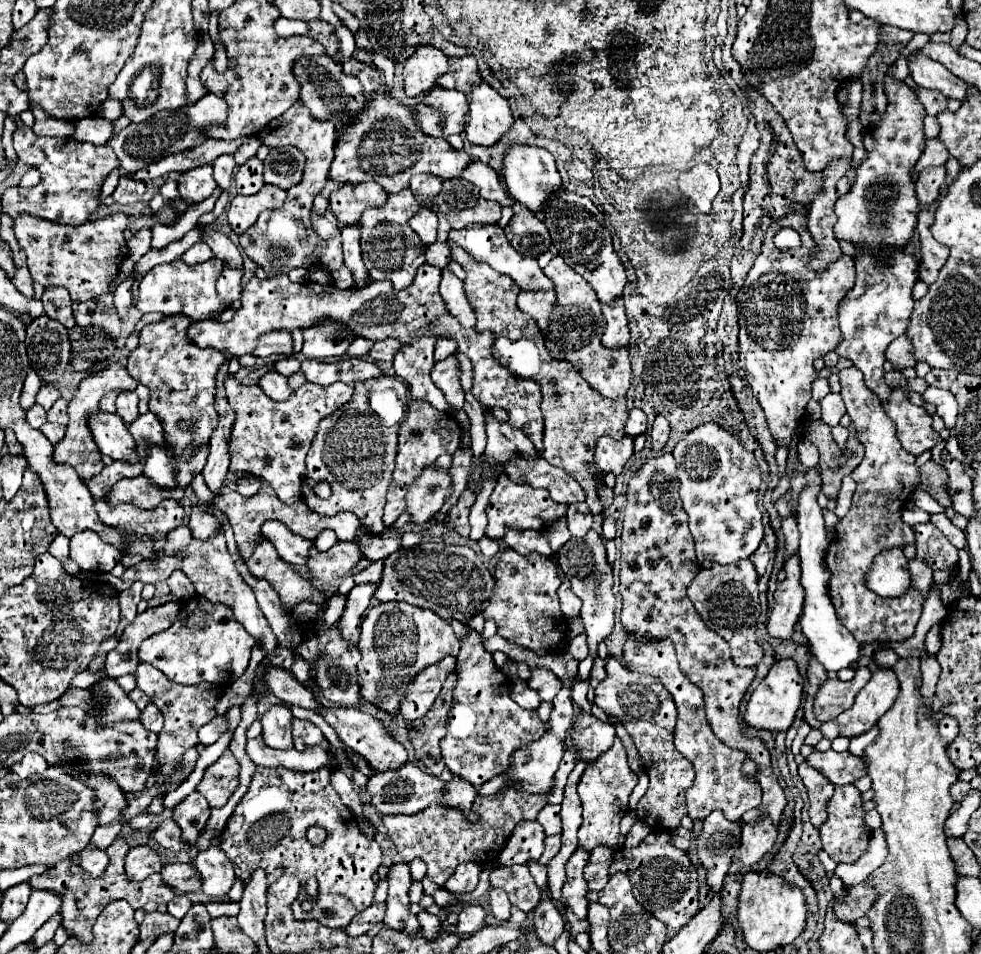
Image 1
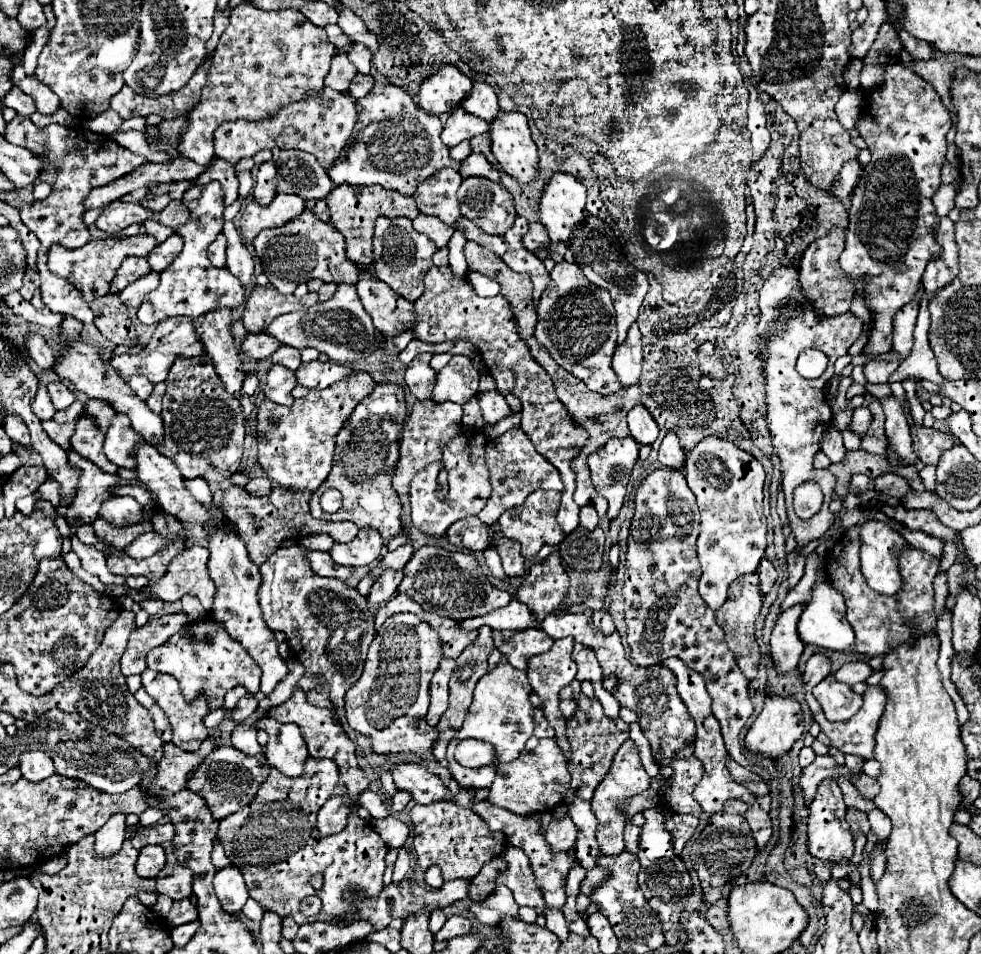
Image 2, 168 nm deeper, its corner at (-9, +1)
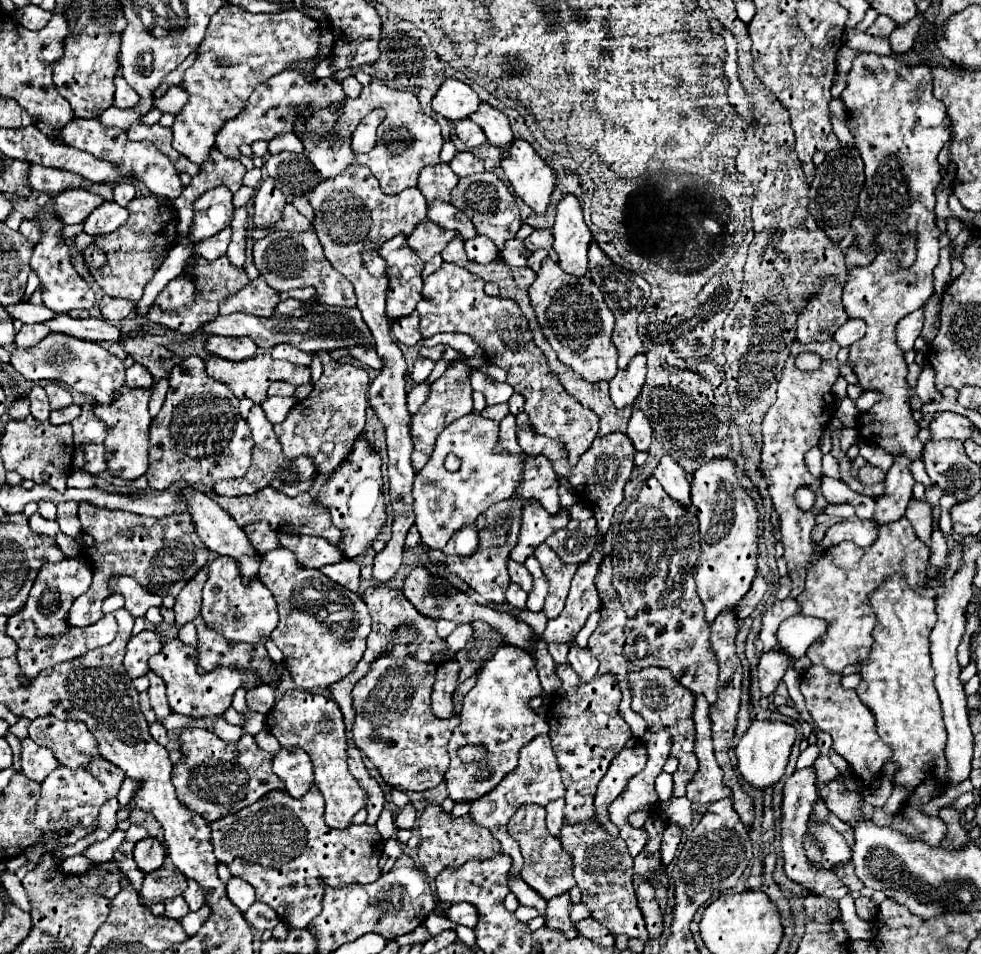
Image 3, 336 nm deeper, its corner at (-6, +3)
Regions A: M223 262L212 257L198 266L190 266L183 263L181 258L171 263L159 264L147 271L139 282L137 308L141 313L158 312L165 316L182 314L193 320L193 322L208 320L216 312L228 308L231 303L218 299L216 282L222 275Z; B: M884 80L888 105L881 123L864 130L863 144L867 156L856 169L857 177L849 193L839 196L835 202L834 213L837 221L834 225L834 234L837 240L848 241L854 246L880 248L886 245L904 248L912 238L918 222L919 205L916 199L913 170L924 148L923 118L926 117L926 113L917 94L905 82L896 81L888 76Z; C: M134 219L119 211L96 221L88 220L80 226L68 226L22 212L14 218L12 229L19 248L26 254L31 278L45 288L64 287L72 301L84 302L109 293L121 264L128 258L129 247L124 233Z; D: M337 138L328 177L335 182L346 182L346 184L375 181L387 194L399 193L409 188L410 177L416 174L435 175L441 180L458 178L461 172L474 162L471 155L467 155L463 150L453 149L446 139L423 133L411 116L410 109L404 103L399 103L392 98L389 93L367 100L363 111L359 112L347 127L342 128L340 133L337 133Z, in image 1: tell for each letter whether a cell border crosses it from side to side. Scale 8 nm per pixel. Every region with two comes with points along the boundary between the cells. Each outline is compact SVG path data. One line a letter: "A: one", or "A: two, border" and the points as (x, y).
A: one
B: one
C: one
D: one

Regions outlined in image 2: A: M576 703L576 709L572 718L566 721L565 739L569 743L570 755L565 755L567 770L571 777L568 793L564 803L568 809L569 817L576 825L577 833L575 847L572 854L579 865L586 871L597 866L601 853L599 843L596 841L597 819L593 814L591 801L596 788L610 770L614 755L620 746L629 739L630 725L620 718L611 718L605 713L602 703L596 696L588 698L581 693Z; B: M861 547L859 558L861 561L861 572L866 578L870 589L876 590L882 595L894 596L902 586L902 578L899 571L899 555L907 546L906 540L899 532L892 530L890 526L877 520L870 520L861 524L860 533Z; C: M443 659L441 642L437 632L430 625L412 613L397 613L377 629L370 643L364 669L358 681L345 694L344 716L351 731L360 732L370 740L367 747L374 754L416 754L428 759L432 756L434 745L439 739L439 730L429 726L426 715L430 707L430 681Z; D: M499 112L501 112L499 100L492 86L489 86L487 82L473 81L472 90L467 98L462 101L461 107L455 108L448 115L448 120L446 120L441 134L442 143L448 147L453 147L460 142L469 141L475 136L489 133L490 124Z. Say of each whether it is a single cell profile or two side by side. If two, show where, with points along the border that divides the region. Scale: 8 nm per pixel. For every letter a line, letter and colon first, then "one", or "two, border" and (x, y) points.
A: one
B: one
C: one
D: two, border (460, 107), (477, 117), (481, 117), (489, 125)

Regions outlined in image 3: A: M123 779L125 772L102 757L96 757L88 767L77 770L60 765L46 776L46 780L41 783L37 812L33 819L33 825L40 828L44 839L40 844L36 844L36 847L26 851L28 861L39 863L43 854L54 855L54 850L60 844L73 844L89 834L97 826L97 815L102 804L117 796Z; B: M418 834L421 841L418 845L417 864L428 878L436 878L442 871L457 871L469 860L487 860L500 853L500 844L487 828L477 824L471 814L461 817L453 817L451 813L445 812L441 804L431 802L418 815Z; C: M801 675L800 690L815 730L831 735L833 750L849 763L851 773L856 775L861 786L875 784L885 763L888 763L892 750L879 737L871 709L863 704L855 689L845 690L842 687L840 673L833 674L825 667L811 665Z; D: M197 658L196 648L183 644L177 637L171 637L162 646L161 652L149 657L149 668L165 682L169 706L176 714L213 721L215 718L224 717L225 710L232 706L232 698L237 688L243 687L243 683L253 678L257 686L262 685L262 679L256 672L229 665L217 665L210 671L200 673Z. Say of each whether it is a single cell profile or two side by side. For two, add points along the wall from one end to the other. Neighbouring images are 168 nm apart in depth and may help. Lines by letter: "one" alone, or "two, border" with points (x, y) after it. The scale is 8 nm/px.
A: one
B: one
C: one
D: one

